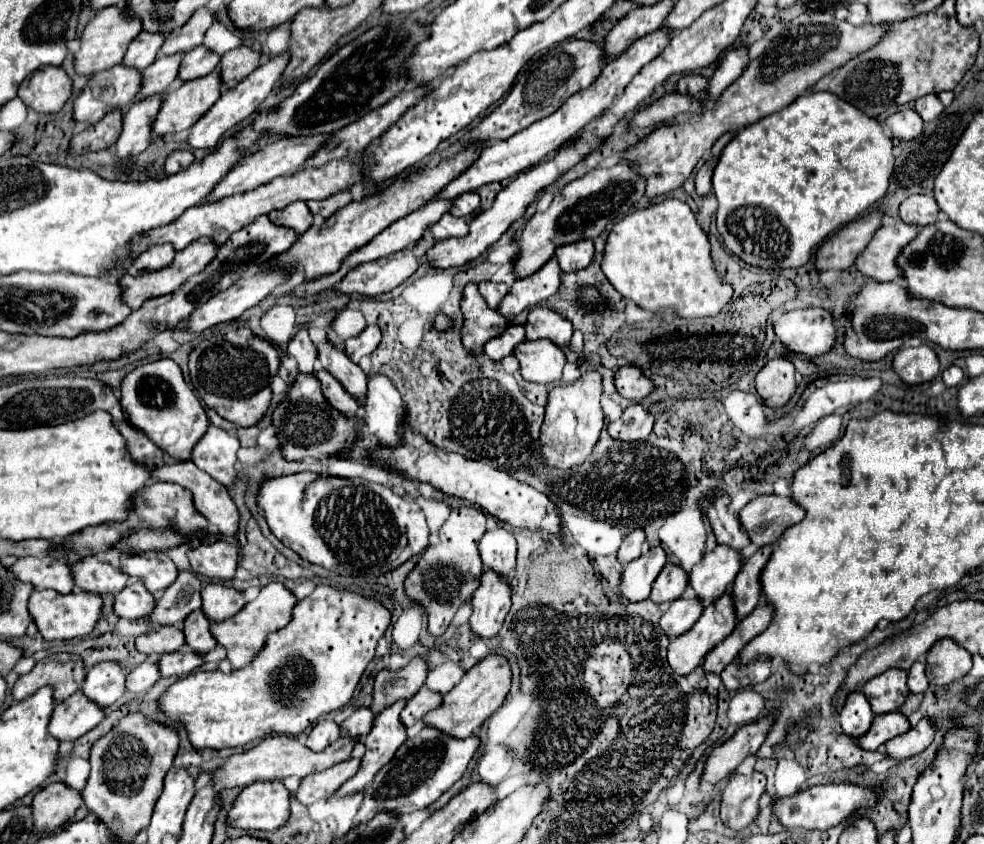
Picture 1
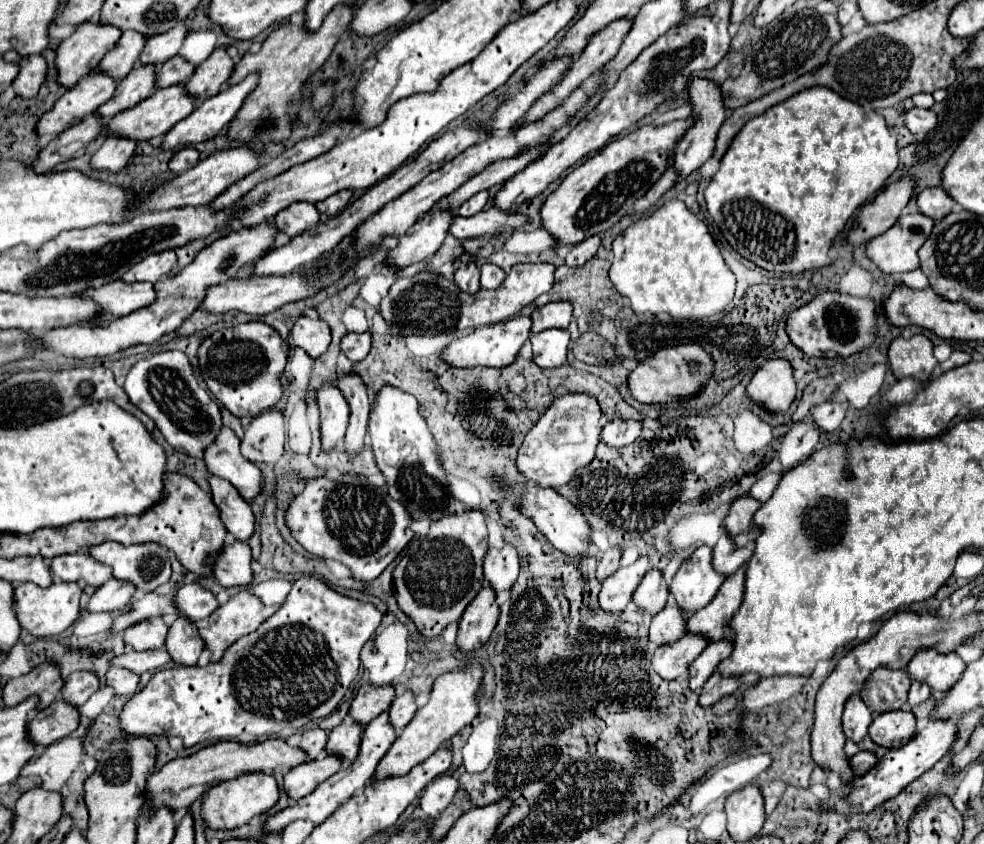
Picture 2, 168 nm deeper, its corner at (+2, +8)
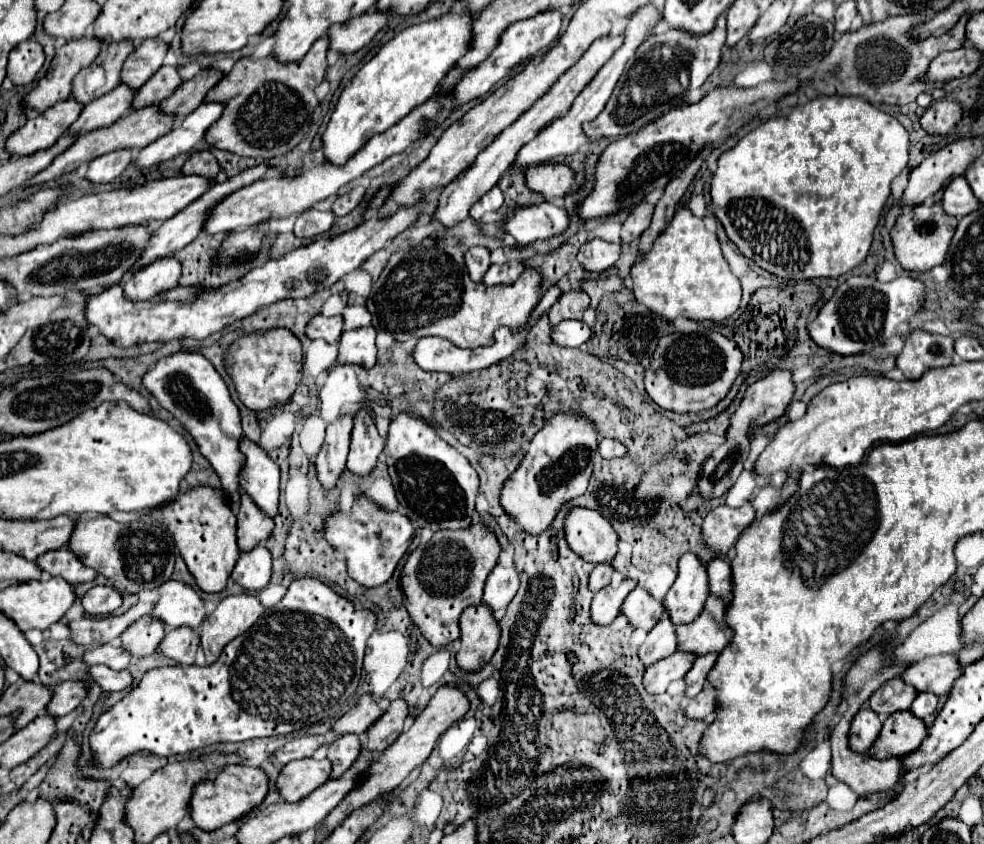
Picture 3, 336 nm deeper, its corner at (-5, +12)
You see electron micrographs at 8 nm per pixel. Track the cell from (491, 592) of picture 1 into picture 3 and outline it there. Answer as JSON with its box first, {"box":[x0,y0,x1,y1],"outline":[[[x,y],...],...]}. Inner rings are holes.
{"box":[457,604,499,672],"outline":[[[485,604],[463,610],[459,618],[461,650],[457,652],[457,666],[465,672],[479,672],[491,662],[499,644],[499,624]]]}

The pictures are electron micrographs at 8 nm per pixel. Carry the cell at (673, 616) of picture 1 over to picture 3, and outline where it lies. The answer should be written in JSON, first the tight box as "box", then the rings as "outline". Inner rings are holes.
{"box":[639,616,677,668],"outline":[[[663,616],[657,626],[647,634],[645,642],[639,648],[639,660],[643,662],[645,668],[651,664],[671,656],[677,650],[677,636],[675,636],[675,626],[667,616]]]}

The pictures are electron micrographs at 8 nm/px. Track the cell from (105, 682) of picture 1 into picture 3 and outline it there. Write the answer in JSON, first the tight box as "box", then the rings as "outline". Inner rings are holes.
{"box":[47,682,87,718],"outline":[[[63,682],[51,688],[51,692],[53,696],[51,696],[51,702],[47,704],[47,714],[53,718],[61,718],[79,706],[79,702],[87,694],[87,688],[85,684],[79,684],[79,682]]]}

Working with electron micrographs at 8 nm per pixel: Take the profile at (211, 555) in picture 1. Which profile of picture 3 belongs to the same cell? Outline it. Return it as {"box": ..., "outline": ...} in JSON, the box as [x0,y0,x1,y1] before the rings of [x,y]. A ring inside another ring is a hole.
{"box":[231,544,271,590],"outline":[[[259,544],[255,550],[241,554],[231,578],[247,590],[261,590],[271,580],[271,562],[271,552]]]}

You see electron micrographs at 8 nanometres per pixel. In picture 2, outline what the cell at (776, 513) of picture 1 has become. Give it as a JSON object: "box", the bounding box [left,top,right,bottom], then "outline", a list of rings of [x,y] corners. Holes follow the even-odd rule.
{"box":[724,496,762,546],"outline":[[[742,496],[732,504],[728,516],[724,518],[724,528],[736,546],[746,546],[760,534],[760,528],[752,524],[752,516],[760,506],[762,502],[752,496]]]}

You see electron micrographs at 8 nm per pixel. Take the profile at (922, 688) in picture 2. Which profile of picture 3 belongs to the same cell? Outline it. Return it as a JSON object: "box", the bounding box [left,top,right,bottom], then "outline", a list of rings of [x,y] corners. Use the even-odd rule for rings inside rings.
{"box":[911,692,937,718],"outline":[[[921,692],[917,694],[913,706],[911,706],[911,712],[917,716],[917,718],[925,718],[929,714],[933,714],[937,710],[937,696],[931,694],[931,692]]]}

